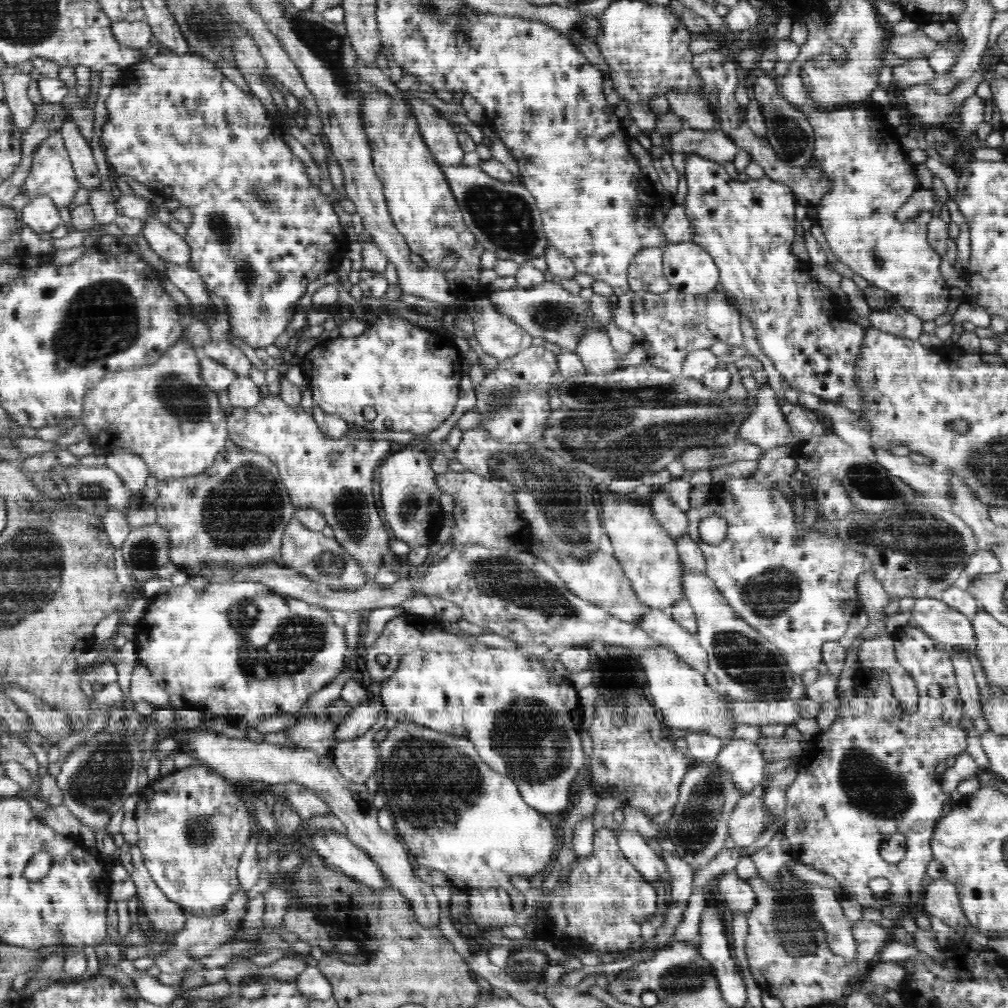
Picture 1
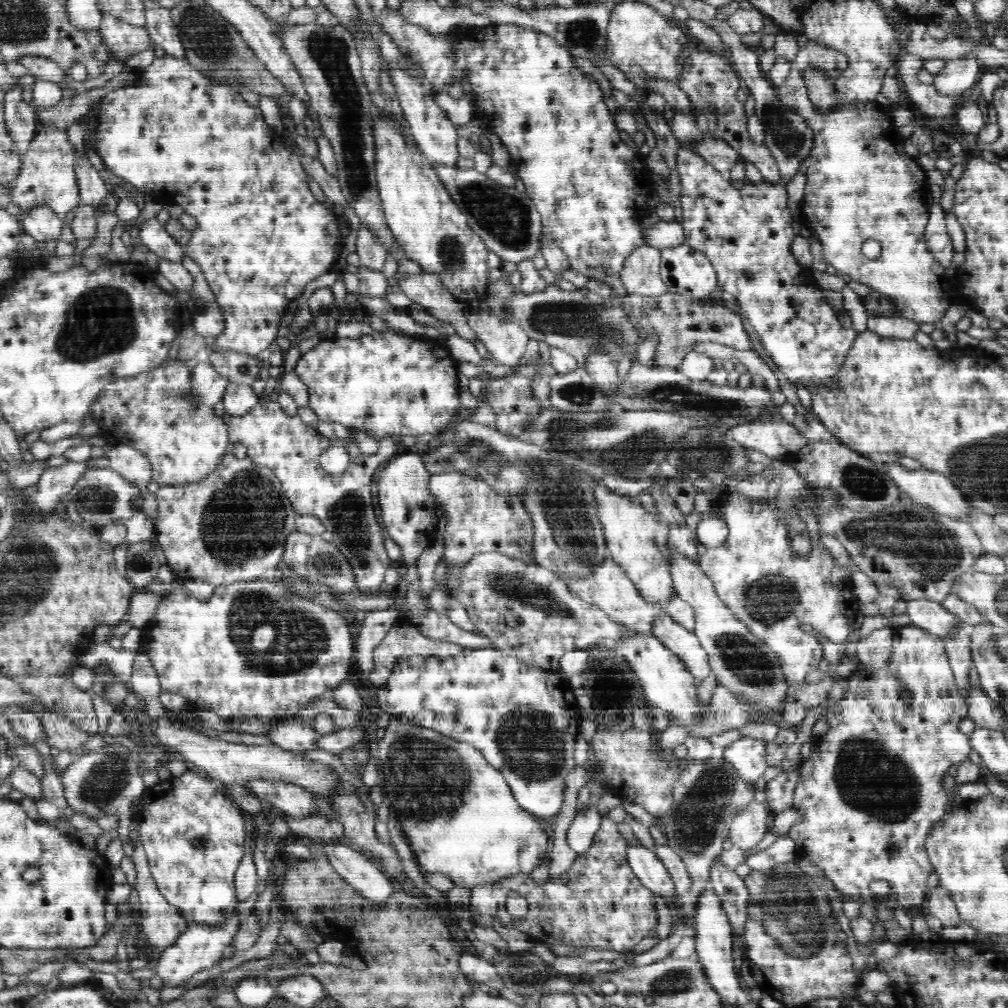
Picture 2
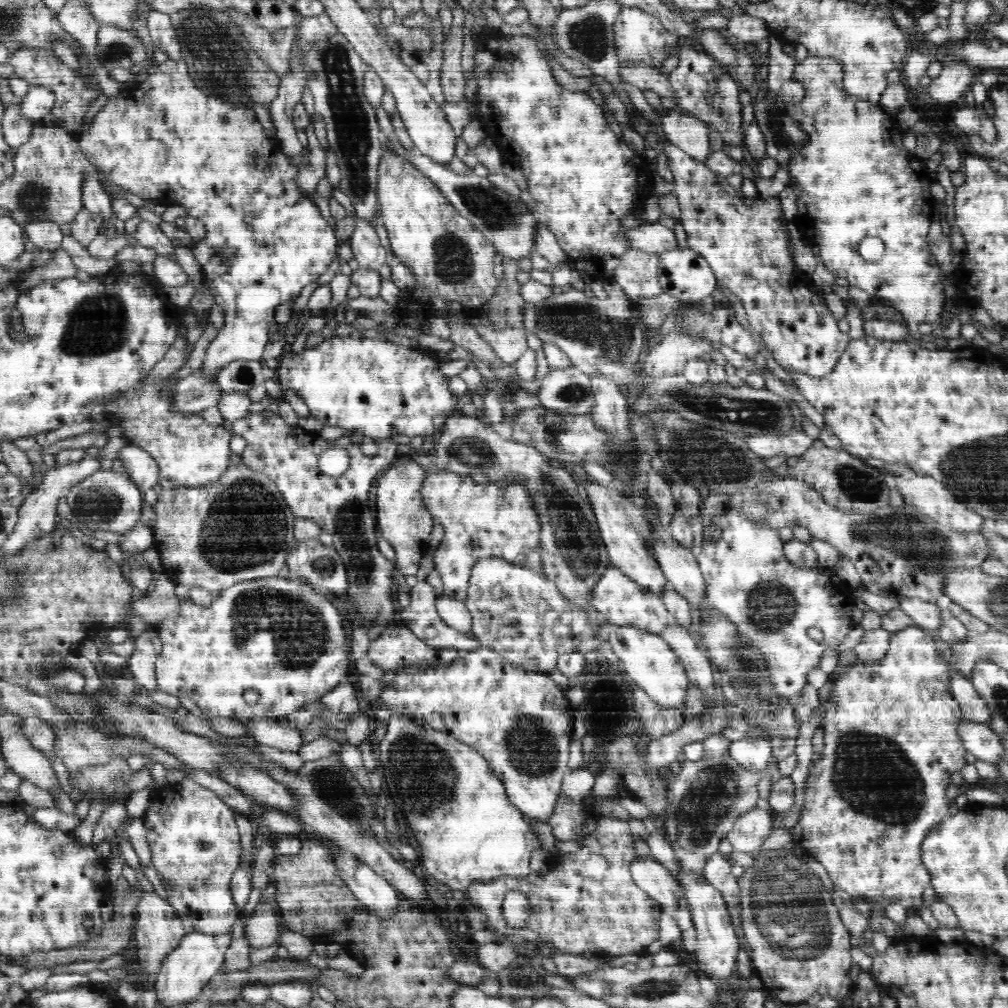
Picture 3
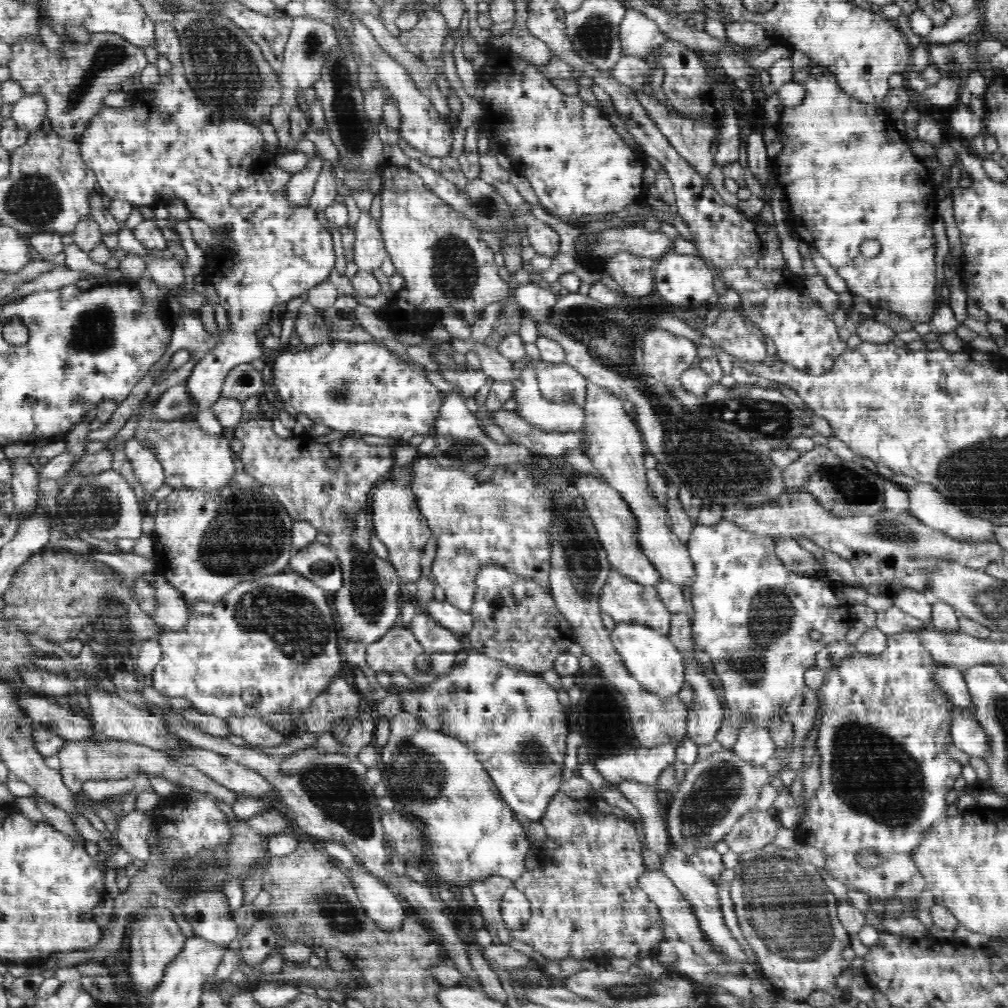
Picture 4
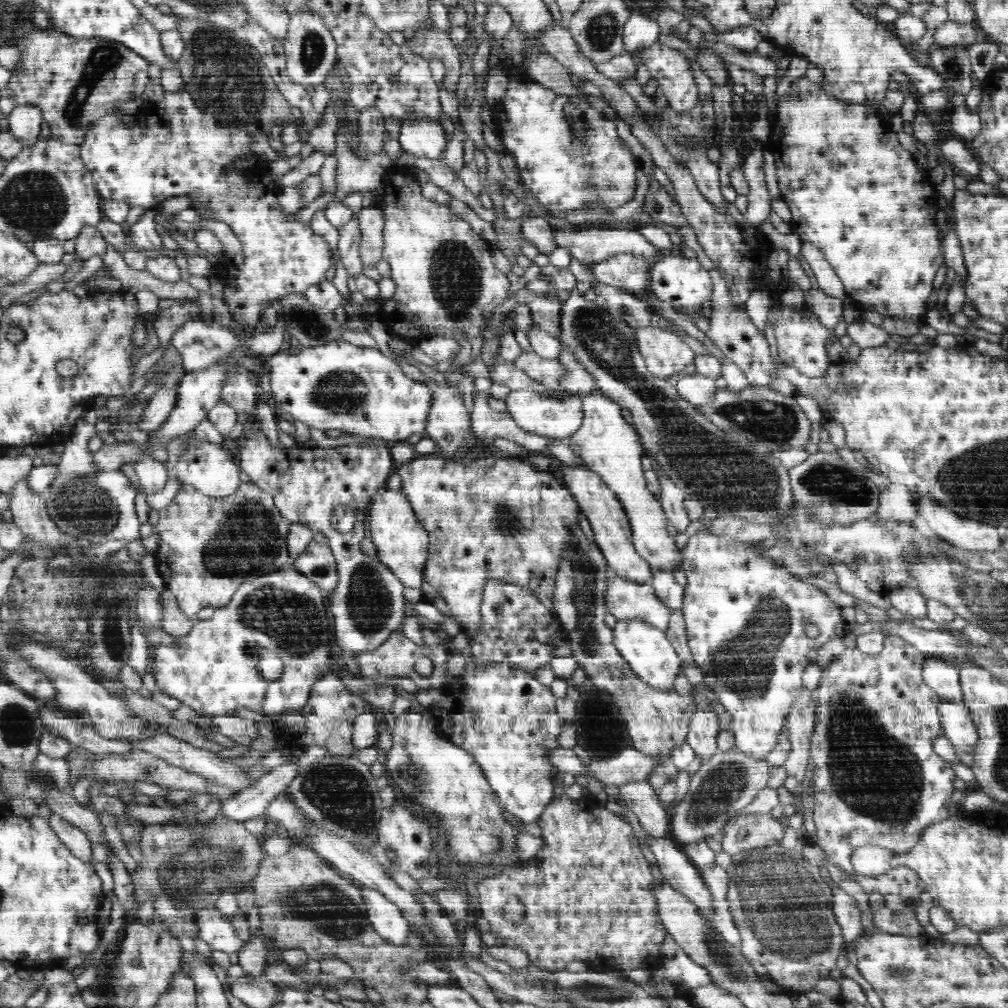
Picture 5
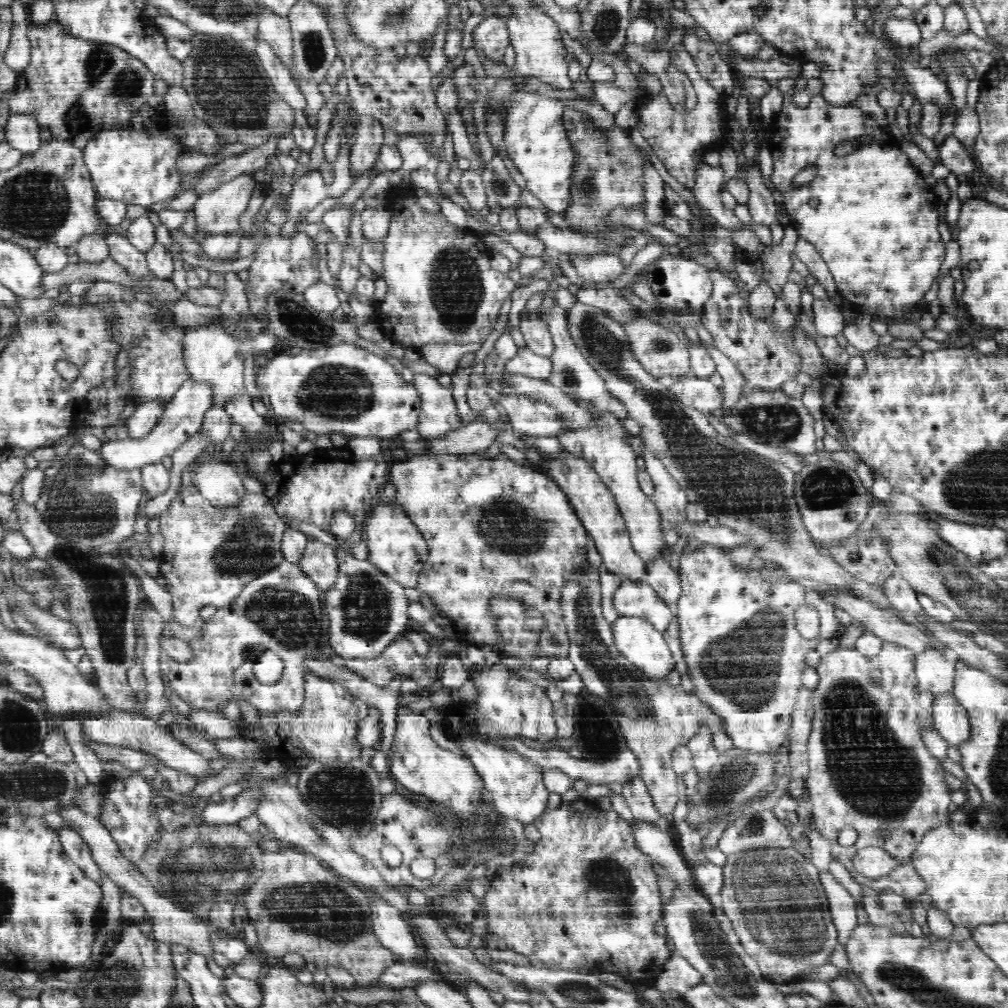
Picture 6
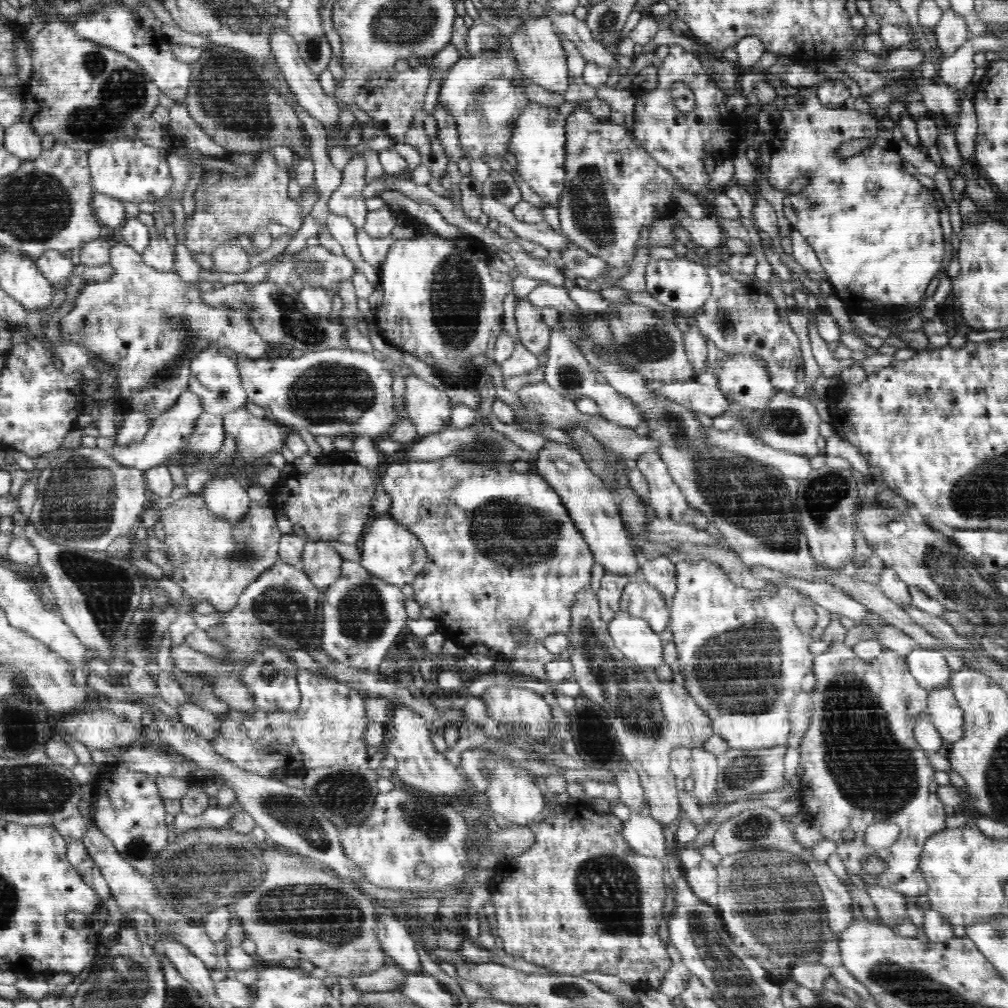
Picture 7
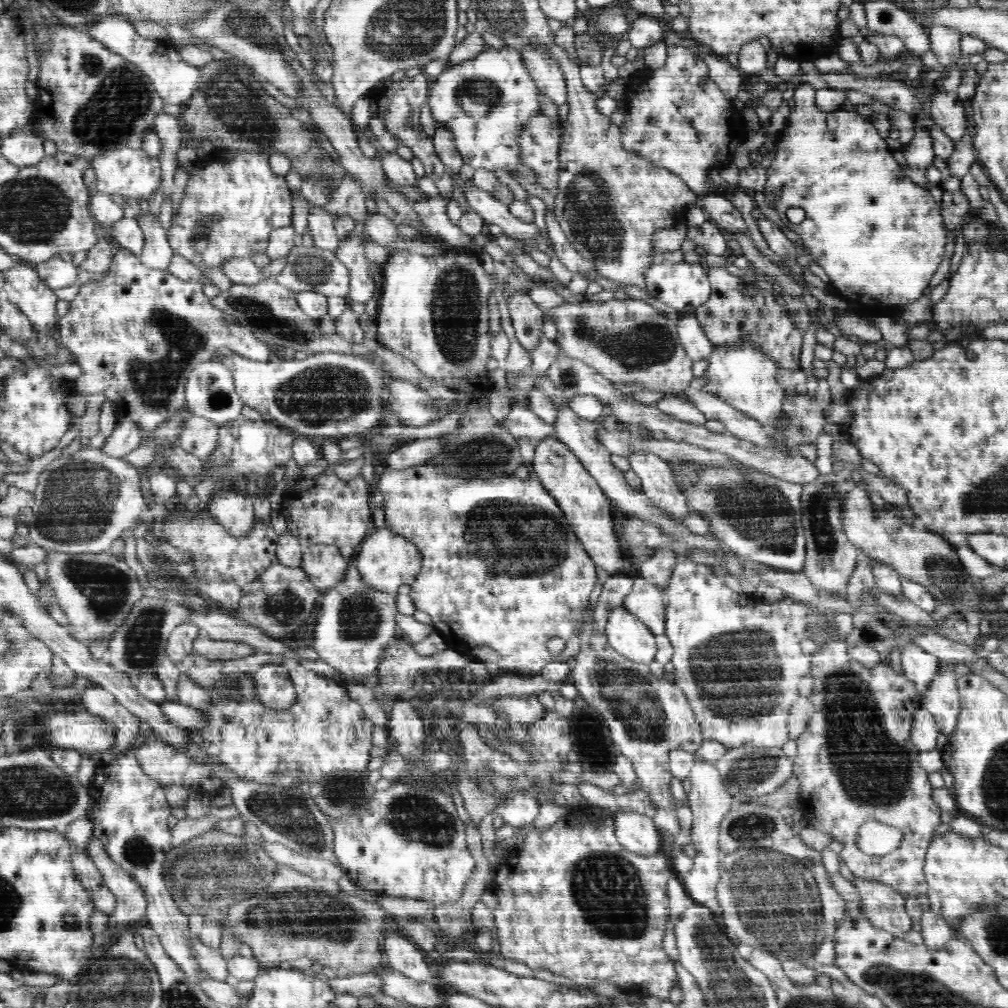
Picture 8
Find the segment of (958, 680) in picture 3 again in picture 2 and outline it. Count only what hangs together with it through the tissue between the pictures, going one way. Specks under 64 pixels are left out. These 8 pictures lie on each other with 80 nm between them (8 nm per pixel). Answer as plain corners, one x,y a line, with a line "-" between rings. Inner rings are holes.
970,688
965,694
967,716
975,722
976,727
1001,730
1004,722
1000,707
978,688

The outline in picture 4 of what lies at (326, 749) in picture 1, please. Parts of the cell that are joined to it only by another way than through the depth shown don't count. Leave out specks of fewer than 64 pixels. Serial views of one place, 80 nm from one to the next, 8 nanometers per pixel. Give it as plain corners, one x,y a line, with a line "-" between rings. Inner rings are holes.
242,717
226,719
230,733
243,738
250,745
260,745
262,747
276,747
285,743
291,733
284,734
274,730
263,717

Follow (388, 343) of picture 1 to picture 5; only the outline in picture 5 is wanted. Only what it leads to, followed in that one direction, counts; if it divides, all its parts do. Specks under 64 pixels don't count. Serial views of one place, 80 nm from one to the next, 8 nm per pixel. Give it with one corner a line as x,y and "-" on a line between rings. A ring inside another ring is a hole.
337,340
316,348
300,349
298,354
276,353
271,355
269,401
278,414
288,413
295,420
304,422
309,428
318,430
341,430
348,434
362,434
366,437
386,438
386,441
404,441
410,434
423,434
424,420
430,416
433,407
432,392
423,382
406,378
400,366
388,360
382,352

